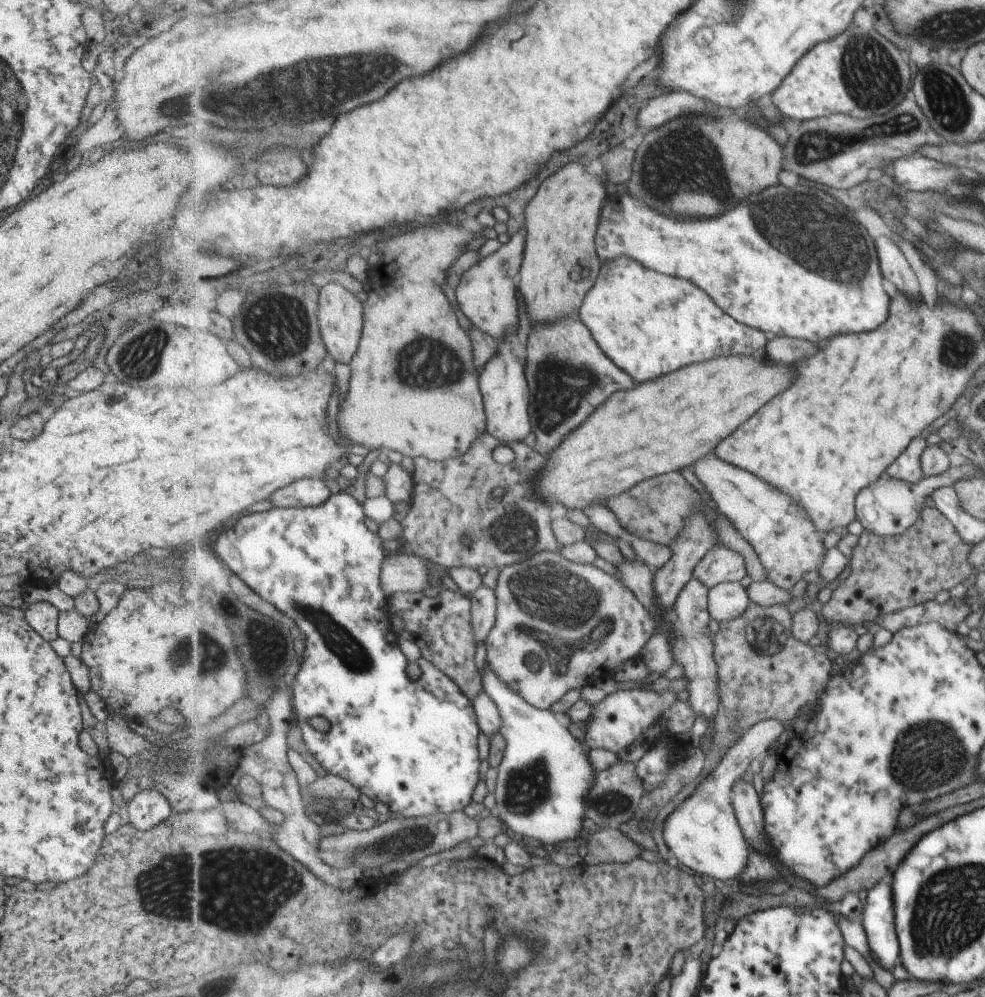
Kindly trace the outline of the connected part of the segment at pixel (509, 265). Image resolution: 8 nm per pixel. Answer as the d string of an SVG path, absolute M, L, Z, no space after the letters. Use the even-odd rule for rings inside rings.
M527 232L519 235L512 235L512 238L503 243L499 250L491 253L488 257L485 257L478 264L469 267L460 278L460 283L454 290L454 300L459 305L460 314L466 316L466 318L473 324L484 331L487 331L490 335L493 335L497 340L503 340L505 337L509 337L510 334L515 334L515 326L517 324L517 312L519 312L518 300L518 286L521 282L520 268L523 262L524 250L527 248Z

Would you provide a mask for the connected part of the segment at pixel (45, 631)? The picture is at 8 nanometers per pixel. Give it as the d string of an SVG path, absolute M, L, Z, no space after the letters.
M45 600L29 604L23 610L25 623L48 643L58 637L56 631L57 618L58 611Z

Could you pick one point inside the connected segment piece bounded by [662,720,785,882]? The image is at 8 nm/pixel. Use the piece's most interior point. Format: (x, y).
(704, 834)

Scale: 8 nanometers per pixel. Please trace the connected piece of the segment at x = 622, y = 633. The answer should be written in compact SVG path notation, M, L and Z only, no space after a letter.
M545 551L531 560L521 561L521 564L511 562L511 566L503 570L499 578L499 588L497 588L497 624L486 638L486 660L494 668L495 674L498 675L511 690L519 693L528 703L537 706L540 709L548 709L559 702L569 690L581 690L586 684L595 682L597 678L607 680L613 678L615 670L621 668L629 660L641 661L641 650L643 646L651 640L651 636L657 631L656 620L650 613L650 610L639 600L636 595L620 578L605 573L601 568L591 564L574 563L567 560L561 552Z

